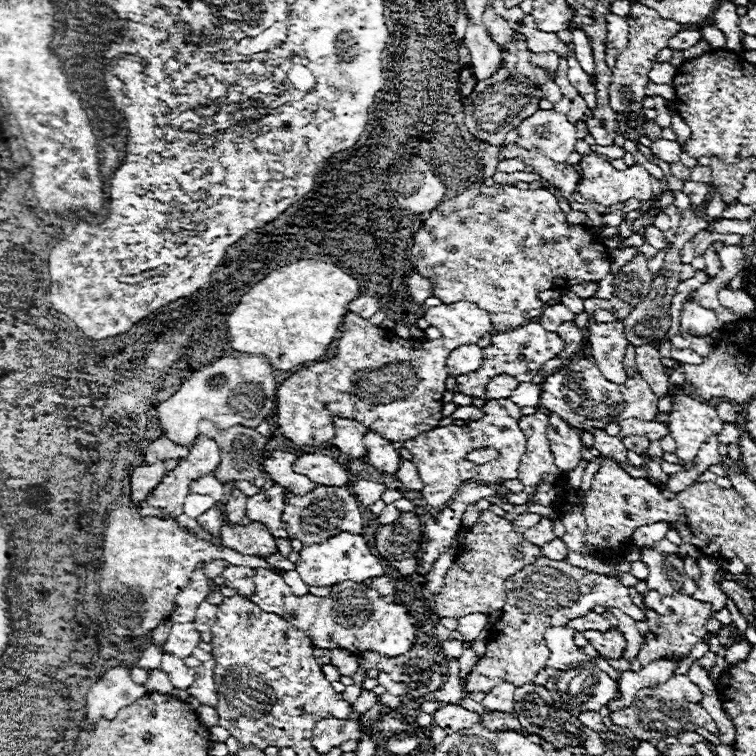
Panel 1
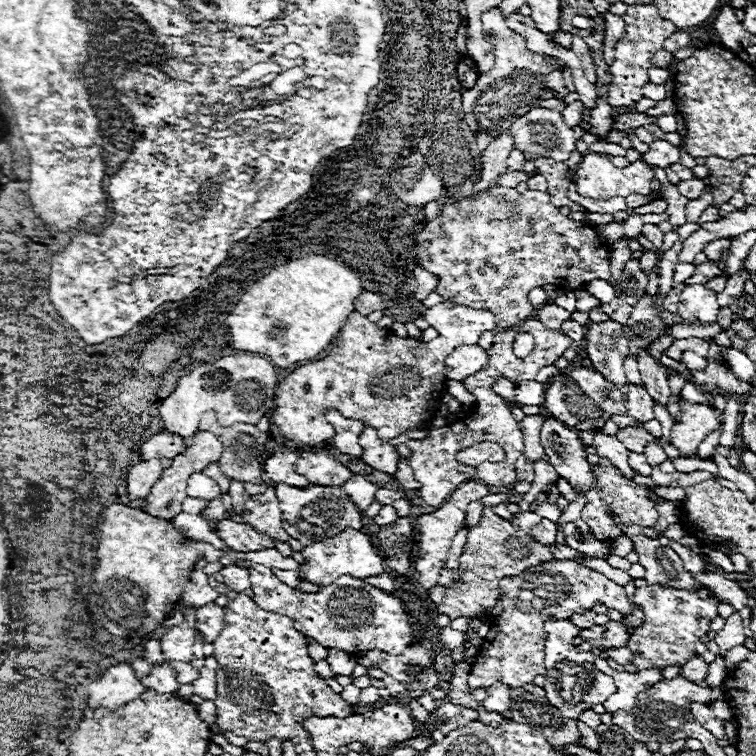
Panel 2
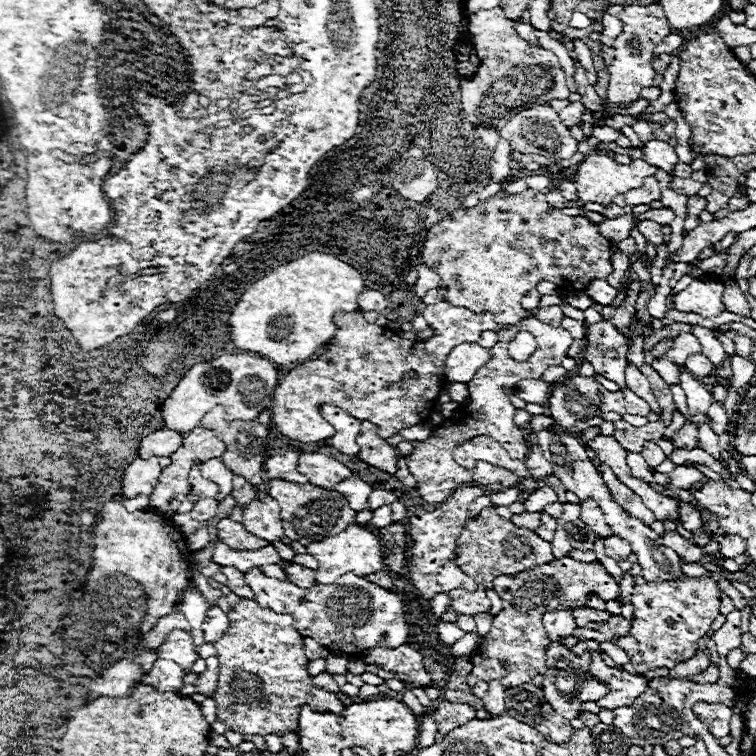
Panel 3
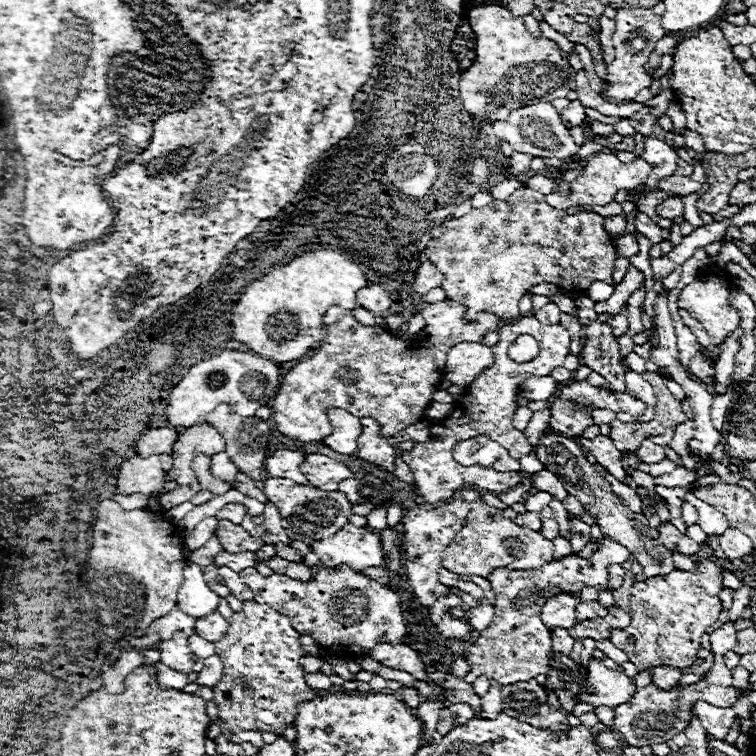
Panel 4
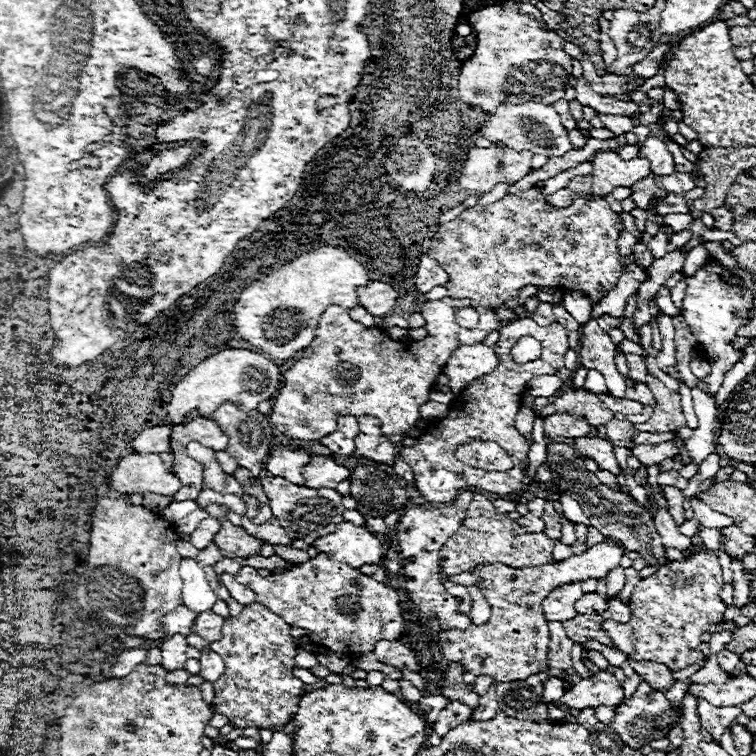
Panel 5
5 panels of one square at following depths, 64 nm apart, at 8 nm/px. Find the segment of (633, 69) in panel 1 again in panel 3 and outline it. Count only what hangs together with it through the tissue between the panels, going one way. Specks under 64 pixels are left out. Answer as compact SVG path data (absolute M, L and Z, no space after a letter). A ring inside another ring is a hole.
M660 4L650 6L626 6L618 18L624 22L622 34L614 40L614 62L608 66L610 74L610 86L608 86L608 102L612 104L632 104L640 98L640 90L646 86L652 86L654 80L654 68L652 68L652 56L656 44L660 44L672 30L664 18L664 10Z

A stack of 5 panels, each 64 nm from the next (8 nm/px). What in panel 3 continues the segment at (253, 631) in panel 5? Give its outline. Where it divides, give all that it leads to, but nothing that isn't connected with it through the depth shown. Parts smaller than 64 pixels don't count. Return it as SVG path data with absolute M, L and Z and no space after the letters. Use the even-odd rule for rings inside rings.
M240 598L228 612L228 618L228 630L214 642L220 660L214 702L218 706L218 722L228 730L244 736L284 736L288 732L300 736L300 706L308 704L312 710L328 710L334 714L344 710L342 700L334 692L312 684L306 670L308 658L304 656L302 636L294 630L294 620L288 614L276 614L268 608L260 608L254 600Z

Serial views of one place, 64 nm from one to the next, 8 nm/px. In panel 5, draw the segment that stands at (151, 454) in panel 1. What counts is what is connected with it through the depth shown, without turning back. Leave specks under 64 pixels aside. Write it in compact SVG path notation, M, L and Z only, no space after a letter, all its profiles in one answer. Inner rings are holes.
M152 426L152 428L144 428L140 432L140 436L134 440L134 450L138 454L162 454L162 452L170 452L170 436L172 430L170 426Z

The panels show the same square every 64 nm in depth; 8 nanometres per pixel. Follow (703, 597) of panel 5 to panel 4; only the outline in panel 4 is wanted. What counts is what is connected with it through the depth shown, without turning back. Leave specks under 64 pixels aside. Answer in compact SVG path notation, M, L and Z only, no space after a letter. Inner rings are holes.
M706 558L698 564L698 572L682 572L674 570L668 576L654 576L646 578L644 582L636 582L632 586L632 598L630 598L630 616L632 622L626 630L612 630L610 642L624 650L630 658L630 662L642 672L652 666L672 666L672 668L686 668L696 660L696 652L700 650L700 636L708 632L708 628L716 622L718 614L722 612L722 604L718 598L718 592L722 590L722 572L712 558Z

